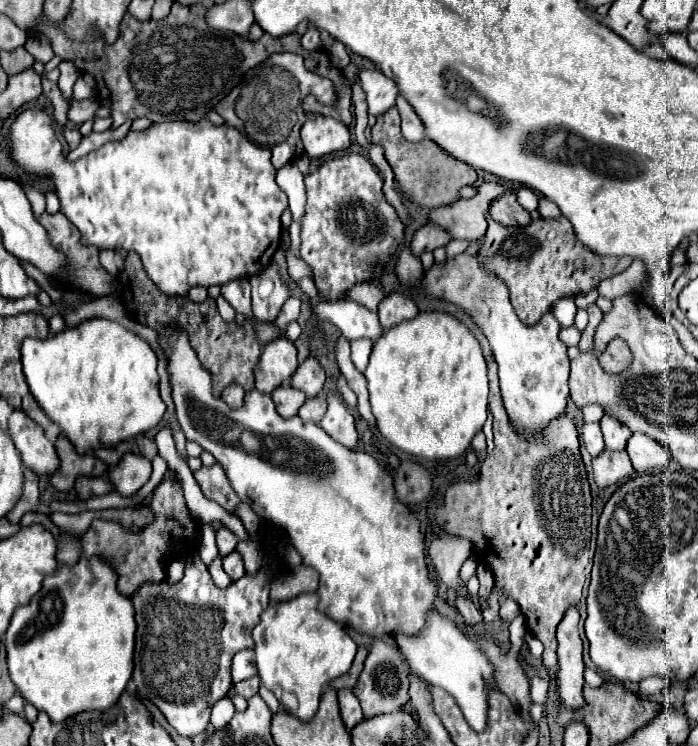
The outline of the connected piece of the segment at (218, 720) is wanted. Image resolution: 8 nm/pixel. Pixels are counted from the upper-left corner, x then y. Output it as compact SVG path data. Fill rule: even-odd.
M224 696L222 700L218 700L216 704L214 704L214 708L212 708L212 726L214 728L218 728L218 730L222 730L228 722L230 722L230 718L234 716L234 704L232 704L232 700L230 700L230 696Z

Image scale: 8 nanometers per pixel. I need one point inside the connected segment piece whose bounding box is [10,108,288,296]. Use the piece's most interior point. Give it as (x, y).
(197, 202)

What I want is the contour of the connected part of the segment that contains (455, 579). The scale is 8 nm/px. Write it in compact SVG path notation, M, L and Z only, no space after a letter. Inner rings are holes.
M436 538L430 548L430 560L440 580L450 588L460 582L460 566L470 556L472 544L464 538Z

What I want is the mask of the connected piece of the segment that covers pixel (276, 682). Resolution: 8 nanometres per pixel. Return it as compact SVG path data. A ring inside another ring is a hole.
M304 592L286 602L272 602L252 630L252 638L262 684L272 690L278 700L282 692L296 694L296 716L300 720L312 720L326 682L348 672L356 654L356 642L342 624L328 620L328 616L318 610L318 598L312 592Z

